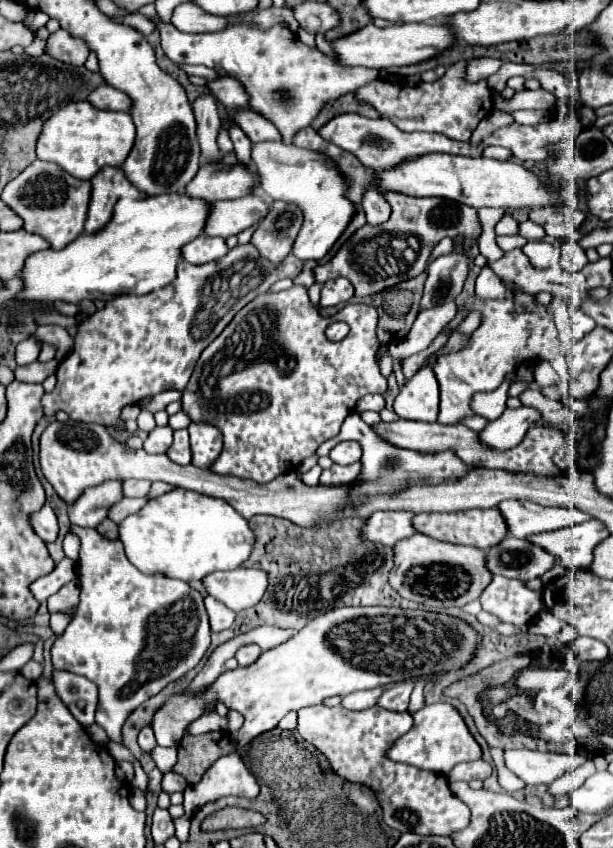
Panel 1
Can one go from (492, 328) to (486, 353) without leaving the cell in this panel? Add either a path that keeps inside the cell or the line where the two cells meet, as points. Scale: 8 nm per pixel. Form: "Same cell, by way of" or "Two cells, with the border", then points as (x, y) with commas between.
Same cell, by way of (490, 341)

